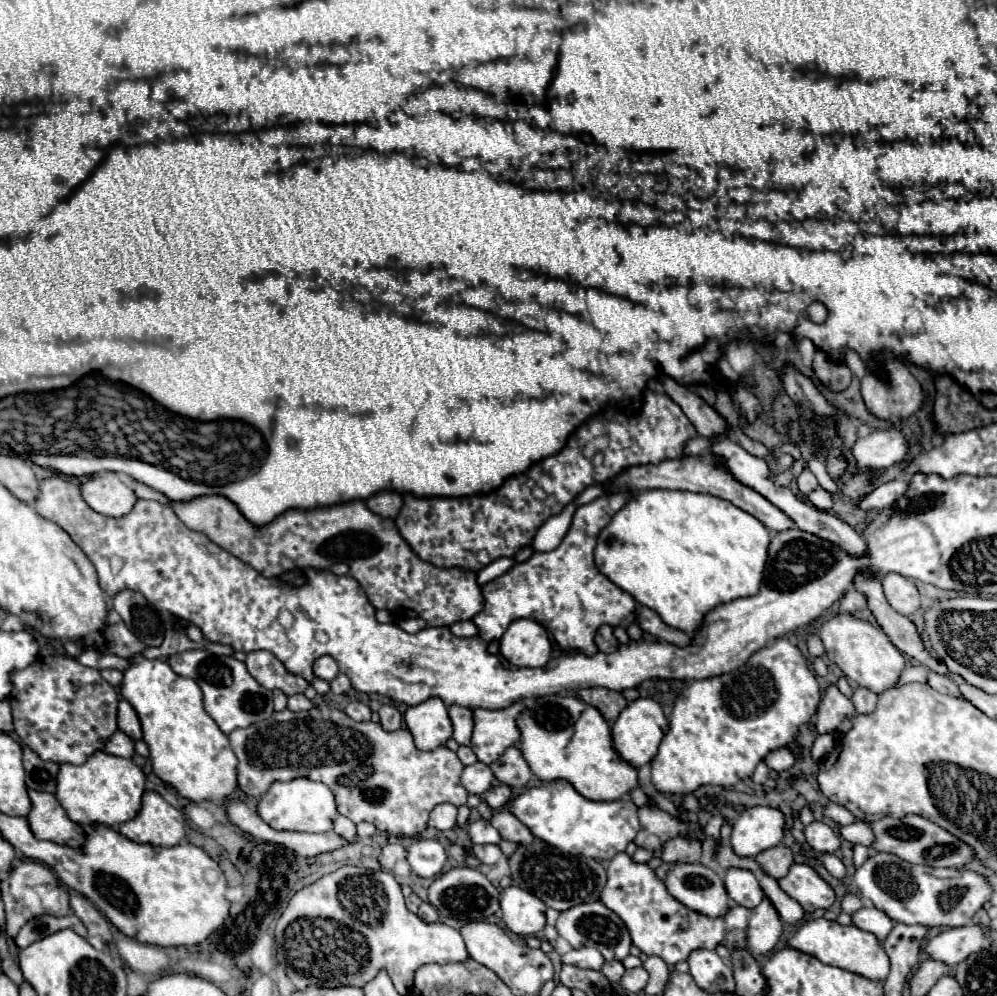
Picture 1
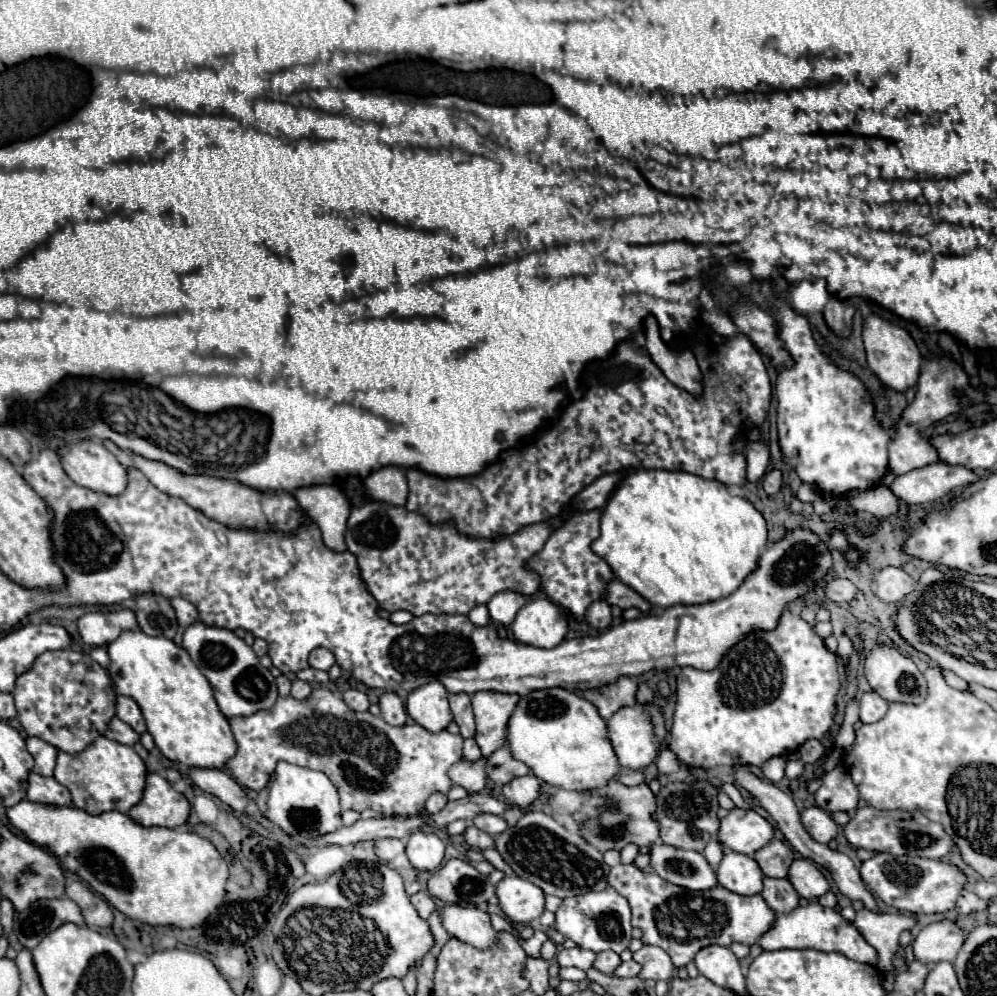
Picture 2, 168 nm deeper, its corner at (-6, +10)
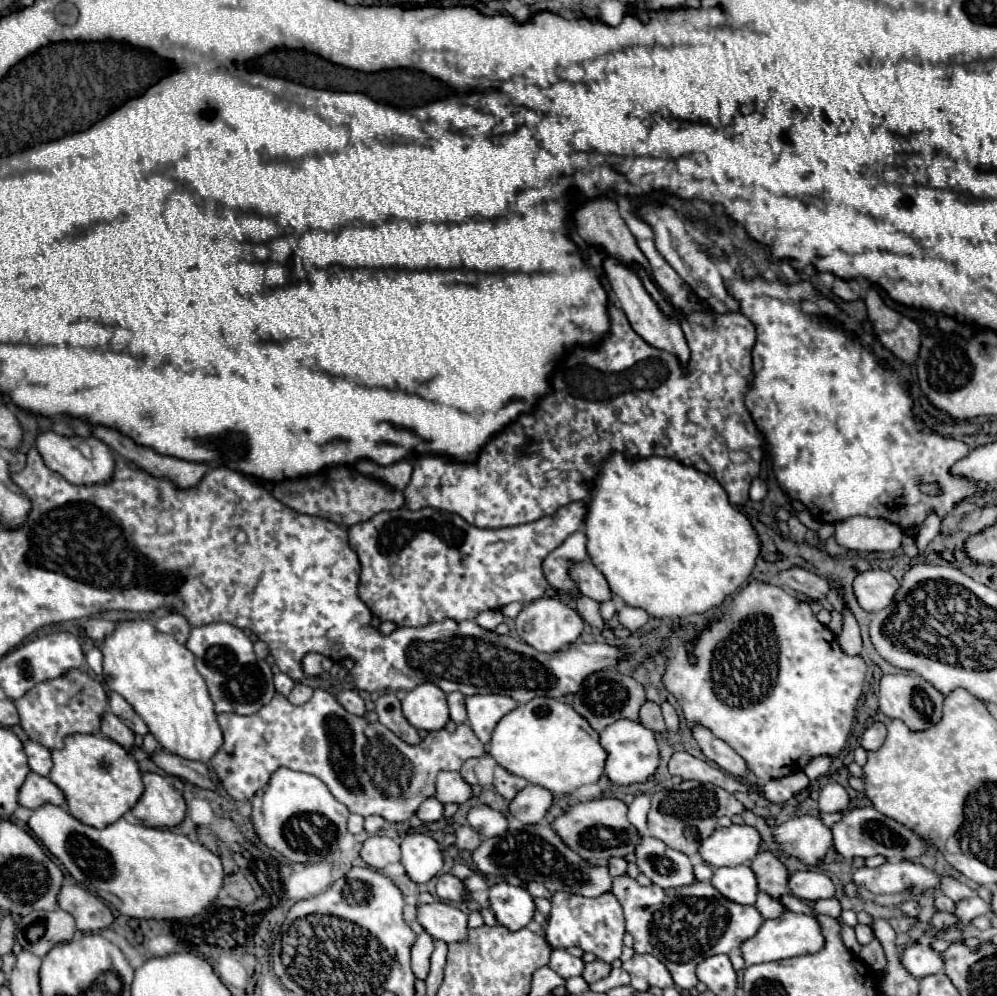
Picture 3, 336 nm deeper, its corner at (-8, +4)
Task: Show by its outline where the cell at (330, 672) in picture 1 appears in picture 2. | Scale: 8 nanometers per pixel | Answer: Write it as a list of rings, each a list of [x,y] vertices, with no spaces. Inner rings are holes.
[[[316,648],[316,650],[310,652],[308,662],[310,662],[310,666],[316,668],[316,670],[330,670],[332,664],[336,662],[336,658],[334,658],[334,654],[332,654],[330,650],[326,650],[326,648]]]

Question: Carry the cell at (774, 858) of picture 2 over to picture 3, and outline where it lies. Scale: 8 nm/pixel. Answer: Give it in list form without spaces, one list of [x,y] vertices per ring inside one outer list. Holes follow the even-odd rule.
[[[758,852],[750,868],[756,874],[758,888],[770,898],[780,898],[788,892],[788,870],[778,860],[778,856],[770,852]]]

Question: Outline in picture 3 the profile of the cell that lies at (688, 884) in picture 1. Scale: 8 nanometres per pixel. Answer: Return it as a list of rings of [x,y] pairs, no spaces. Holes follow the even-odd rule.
[[[642,836],[634,854],[640,872],[662,888],[678,888],[694,882],[688,856],[668,848],[662,840]]]

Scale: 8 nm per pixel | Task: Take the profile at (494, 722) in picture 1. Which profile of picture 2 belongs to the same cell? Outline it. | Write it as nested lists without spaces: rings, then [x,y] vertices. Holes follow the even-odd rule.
[[[476,692],[472,698],[476,716],[476,742],[488,758],[494,750],[506,744],[506,728],[520,696],[498,692]]]

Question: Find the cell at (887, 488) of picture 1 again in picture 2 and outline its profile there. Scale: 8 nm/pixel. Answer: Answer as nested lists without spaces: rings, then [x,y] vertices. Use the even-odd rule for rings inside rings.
[[[936,462],[918,470],[910,470],[910,474],[896,476],[890,490],[908,504],[920,504],[938,500],[974,480],[978,480],[978,474],[972,470]]]

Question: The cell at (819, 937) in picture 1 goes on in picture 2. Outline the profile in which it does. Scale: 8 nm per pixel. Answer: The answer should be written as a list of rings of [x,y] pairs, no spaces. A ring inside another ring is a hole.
[[[808,902],[806,906],[798,906],[798,908],[794,908],[794,910],[788,912],[788,914],[778,914],[774,926],[760,938],[758,944],[760,944],[764,950],[812,948],[812,950],[820,950],[820,952],[840,952],[840,954],[844,954],[846,958],[856,960],[856,962],[864,962],[864,964],[870,964],[870,966],[878,964],[878,952],[862,938],[862,934],[858,934],[858,930],[856,930],[850,922],[846,922],[840,912],[836,912],[834,908],[824,908],[824,906],[820,906],[818,902]]]

